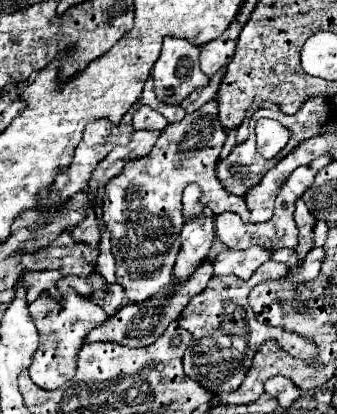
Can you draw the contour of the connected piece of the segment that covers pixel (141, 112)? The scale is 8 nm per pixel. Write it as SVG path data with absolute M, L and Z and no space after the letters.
M140 106L134 112L134 130L156 130L162 132L166 128L168 120L154 112L150 106Z

